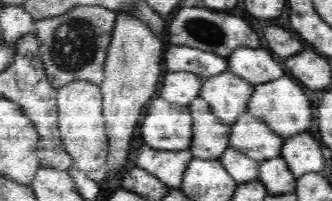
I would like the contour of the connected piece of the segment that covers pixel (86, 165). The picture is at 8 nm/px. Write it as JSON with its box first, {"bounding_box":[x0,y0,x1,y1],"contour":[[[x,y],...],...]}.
{"bounding_box":[57,80,107,181],"contour":[[[78,80],[58,88],[57,109],[63,147],[73,160],[73,166],[91,179],[101,181],[106,176],[107,135],[103,118],[103,96],[97,84]]]}

